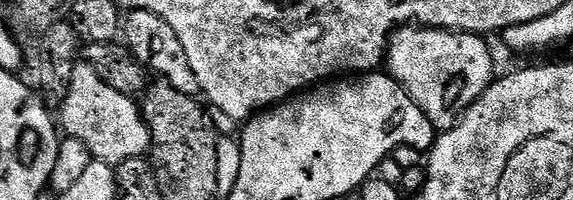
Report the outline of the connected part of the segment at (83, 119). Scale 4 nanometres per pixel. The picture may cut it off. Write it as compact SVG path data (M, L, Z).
M83 61L76 64L74 81L70 81L70 93L58 111L58 123L65 136L83 143L100 139L95 150L104 154L101 155L103 162L109 165L147 156L152 146L152 134L148 132L148 124L142 118L137 100L118 93L118 89L110 89L110 85L94 73L92 66Z

